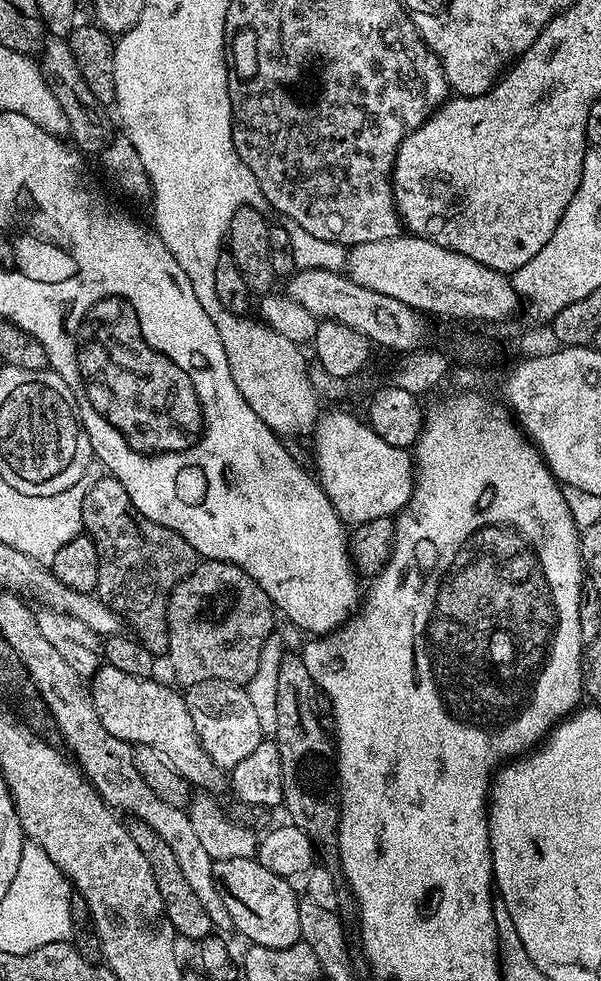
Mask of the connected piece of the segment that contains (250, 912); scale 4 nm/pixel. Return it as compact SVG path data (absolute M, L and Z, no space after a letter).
M226 858L212 866L212 883L222 898L222 906L232 919L232 928L245 936L245 941L258 946L285 948L301 943L298 910L301 897L285 877L266 870L255 858Z

